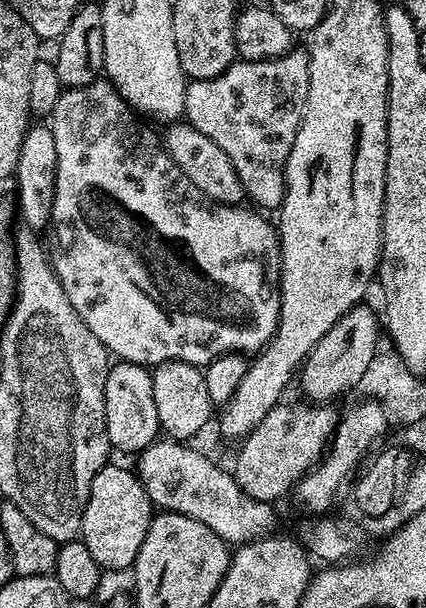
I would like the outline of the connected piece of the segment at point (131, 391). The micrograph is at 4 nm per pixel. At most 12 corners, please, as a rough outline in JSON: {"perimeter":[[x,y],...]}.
{"perimeter":[[114,362],[104,382],[111,449],[159,439],[152,372]]}

